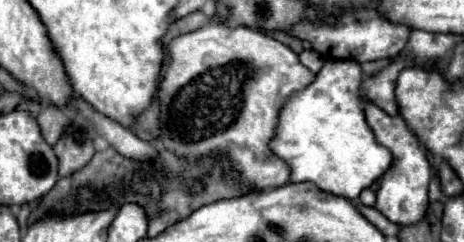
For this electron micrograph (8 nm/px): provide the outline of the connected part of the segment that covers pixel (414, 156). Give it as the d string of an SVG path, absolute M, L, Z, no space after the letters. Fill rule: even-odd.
M364 104L364 114L368 126L374 130L376 140L384 144L392 156L394 164L390 170L380 178L380 190L376 192L376 208L394 224L398 226L410 226L424 218L428 208L428 182L430 182L430 162L424 156L422 148L418 146L416 136L406 126L402 116L388 116L374 104Z

